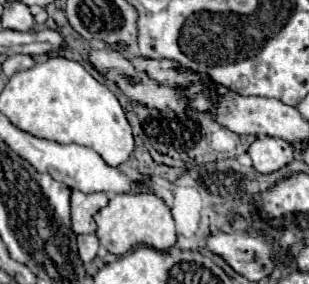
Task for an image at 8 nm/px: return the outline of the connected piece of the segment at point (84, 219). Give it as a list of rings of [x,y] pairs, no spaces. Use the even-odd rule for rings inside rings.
[[[72,191],[70,203],[72,203],[72,231],[76,235],[82,235],[96,231],[94,213],[108,204],[108,197],[106,193],[86,195],[80,191]]]

